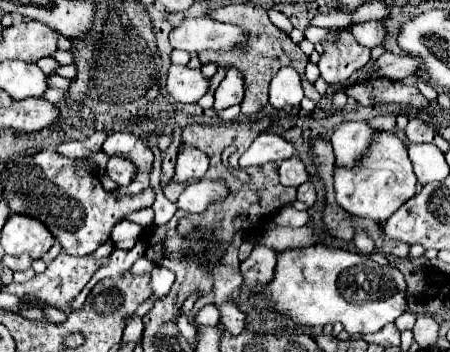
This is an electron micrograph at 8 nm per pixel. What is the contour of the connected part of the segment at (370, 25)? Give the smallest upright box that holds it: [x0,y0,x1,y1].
[351,22,387,48]

